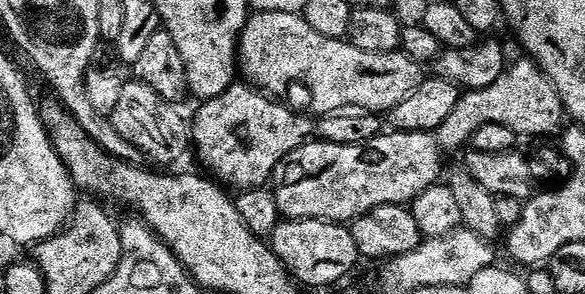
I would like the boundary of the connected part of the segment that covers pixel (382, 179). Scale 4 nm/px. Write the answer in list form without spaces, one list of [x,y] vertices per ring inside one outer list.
[[[485,90],[465,93],[452,116],[448,116],[448,120],[444,120],[438,130],[411,134],[398,132],[393,135],[395,138],[383,137],[369,148],[340,146],[321,140],[311,141],[302,146],[297,157],[289,163],[291,166],[277,175],[278,187],[273,187],[272,193],[279,215],[286,220],[315,218],[321,222],[350,224],[355,218],[363,218],[381,206],[406,206],[413,203],[414,199],[419,198],[443,177],[442,150],[454,150],[457,146],[464,145],[469,138],[471,141],[478,133],[478,122],[482,122],[482,114],[486,114],[486,118],[494,118],[494,114],[490,114],[490,102],[494,102],[494,98],[490,98]]]

